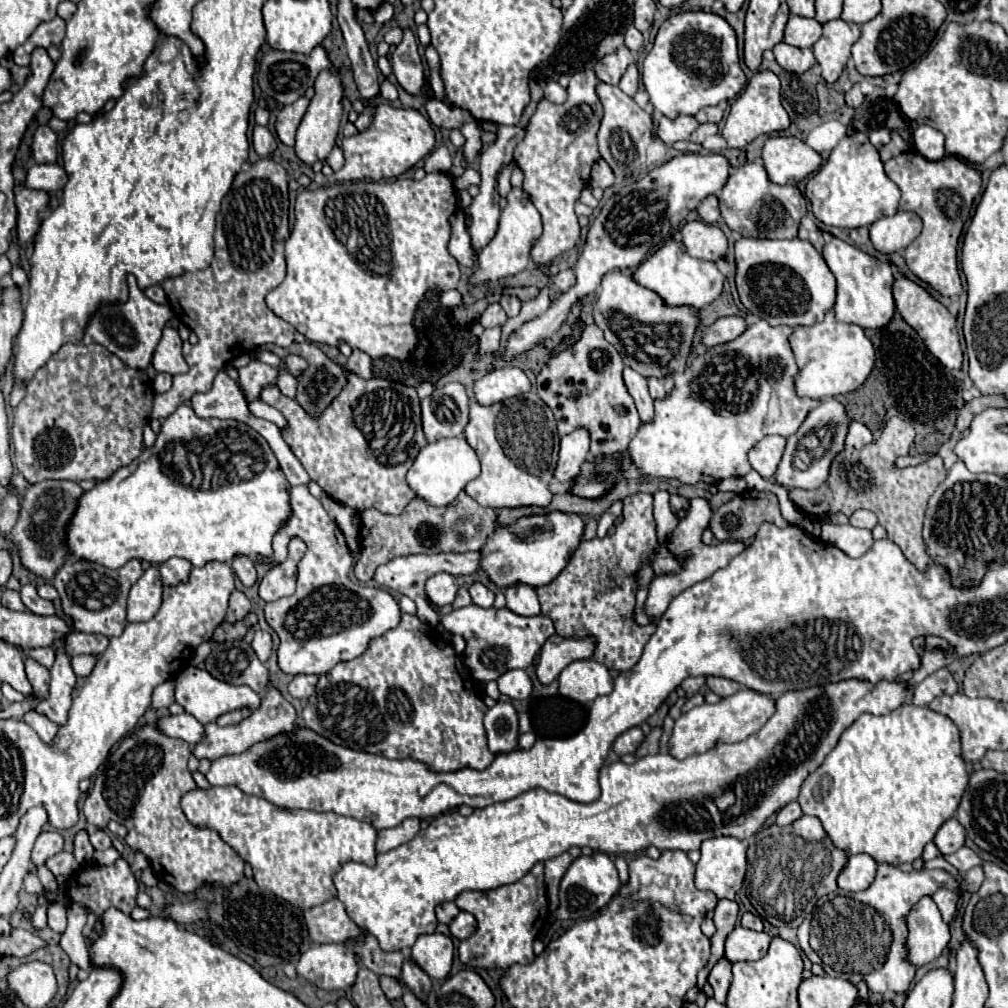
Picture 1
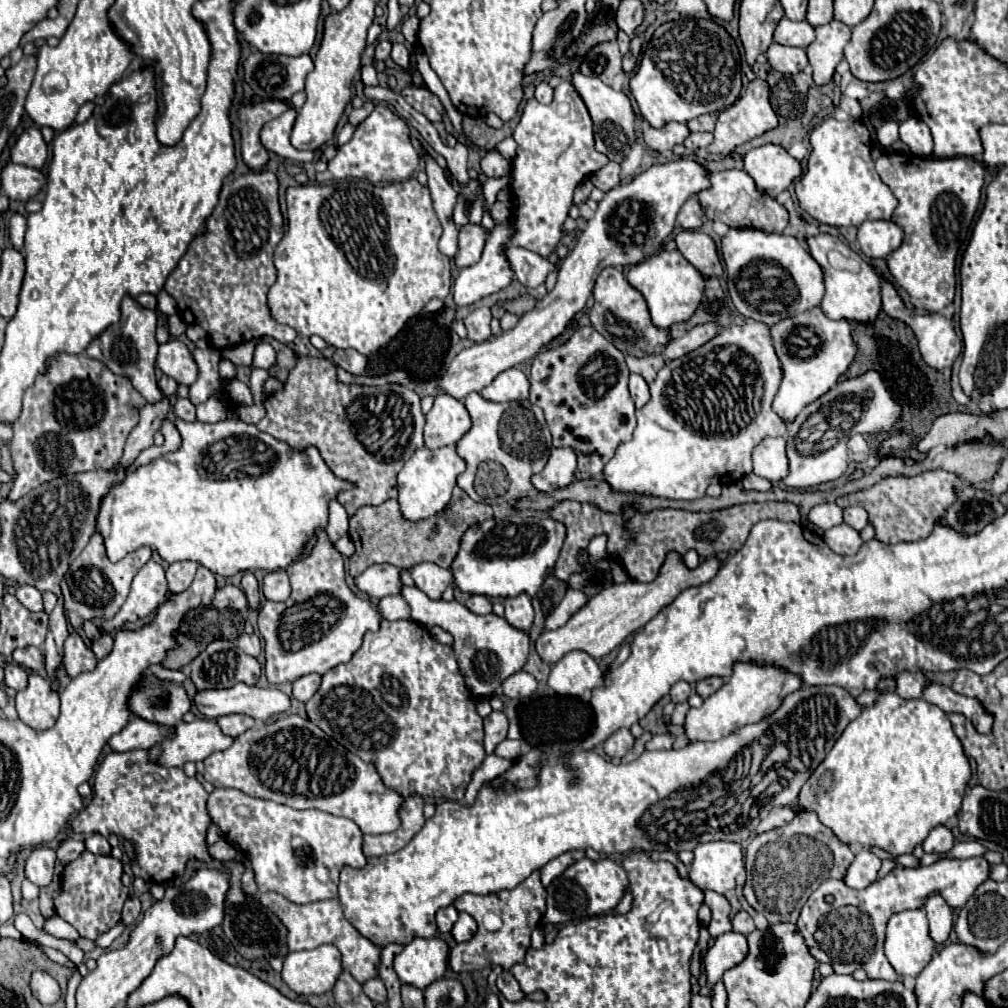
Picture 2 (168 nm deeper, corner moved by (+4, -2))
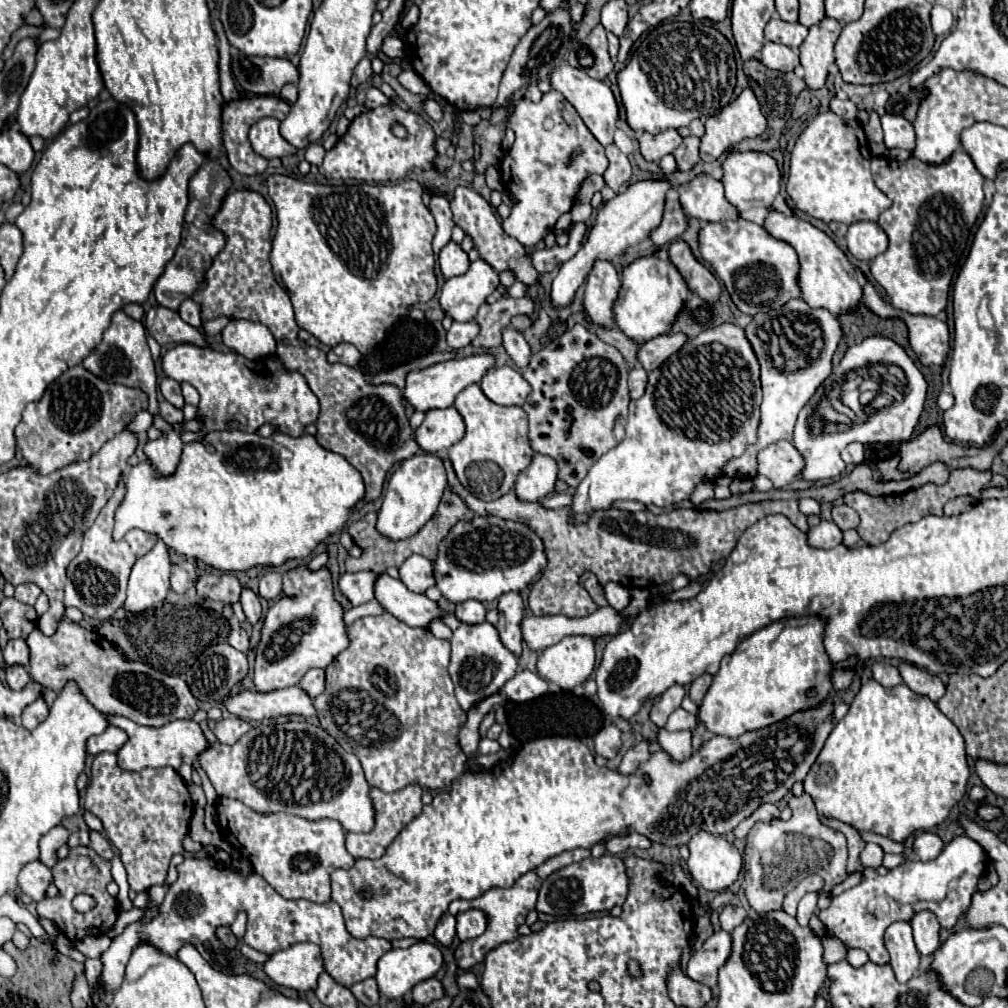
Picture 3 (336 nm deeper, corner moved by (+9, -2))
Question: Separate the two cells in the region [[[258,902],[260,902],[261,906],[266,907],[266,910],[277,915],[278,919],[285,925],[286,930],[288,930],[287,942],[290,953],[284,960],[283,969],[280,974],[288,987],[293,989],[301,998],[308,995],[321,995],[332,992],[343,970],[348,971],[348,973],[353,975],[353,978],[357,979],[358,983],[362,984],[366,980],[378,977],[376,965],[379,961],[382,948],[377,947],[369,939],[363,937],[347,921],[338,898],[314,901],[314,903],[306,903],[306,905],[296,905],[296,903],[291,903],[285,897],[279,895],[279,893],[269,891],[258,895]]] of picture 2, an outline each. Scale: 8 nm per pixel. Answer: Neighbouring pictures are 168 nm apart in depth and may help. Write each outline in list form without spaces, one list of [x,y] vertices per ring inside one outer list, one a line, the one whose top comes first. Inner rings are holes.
[[[269,891],[258,895],[258,902],[261,906],[266,907],[266,910],[277,915],[278,919],[285,925],[286,930],[288,930],[287,942],[290,952],[311,950],[314,947],[330,944],[330,946],[337,947],[338,951],[341,952],[343,969],[353,975],[358,983],[363,984],[366,980],[378,977],[376,965],[382,948],[363,937],[347,921],[338,898],[314,901],[314,903],[306,903],[306,905],[296,905],[279,893]]]
[[[324,944],[311,950],[290,952],[284,960],[280,974],[288,987],[302,998],[332,992],[343,970],[341,952],[337,947]]]

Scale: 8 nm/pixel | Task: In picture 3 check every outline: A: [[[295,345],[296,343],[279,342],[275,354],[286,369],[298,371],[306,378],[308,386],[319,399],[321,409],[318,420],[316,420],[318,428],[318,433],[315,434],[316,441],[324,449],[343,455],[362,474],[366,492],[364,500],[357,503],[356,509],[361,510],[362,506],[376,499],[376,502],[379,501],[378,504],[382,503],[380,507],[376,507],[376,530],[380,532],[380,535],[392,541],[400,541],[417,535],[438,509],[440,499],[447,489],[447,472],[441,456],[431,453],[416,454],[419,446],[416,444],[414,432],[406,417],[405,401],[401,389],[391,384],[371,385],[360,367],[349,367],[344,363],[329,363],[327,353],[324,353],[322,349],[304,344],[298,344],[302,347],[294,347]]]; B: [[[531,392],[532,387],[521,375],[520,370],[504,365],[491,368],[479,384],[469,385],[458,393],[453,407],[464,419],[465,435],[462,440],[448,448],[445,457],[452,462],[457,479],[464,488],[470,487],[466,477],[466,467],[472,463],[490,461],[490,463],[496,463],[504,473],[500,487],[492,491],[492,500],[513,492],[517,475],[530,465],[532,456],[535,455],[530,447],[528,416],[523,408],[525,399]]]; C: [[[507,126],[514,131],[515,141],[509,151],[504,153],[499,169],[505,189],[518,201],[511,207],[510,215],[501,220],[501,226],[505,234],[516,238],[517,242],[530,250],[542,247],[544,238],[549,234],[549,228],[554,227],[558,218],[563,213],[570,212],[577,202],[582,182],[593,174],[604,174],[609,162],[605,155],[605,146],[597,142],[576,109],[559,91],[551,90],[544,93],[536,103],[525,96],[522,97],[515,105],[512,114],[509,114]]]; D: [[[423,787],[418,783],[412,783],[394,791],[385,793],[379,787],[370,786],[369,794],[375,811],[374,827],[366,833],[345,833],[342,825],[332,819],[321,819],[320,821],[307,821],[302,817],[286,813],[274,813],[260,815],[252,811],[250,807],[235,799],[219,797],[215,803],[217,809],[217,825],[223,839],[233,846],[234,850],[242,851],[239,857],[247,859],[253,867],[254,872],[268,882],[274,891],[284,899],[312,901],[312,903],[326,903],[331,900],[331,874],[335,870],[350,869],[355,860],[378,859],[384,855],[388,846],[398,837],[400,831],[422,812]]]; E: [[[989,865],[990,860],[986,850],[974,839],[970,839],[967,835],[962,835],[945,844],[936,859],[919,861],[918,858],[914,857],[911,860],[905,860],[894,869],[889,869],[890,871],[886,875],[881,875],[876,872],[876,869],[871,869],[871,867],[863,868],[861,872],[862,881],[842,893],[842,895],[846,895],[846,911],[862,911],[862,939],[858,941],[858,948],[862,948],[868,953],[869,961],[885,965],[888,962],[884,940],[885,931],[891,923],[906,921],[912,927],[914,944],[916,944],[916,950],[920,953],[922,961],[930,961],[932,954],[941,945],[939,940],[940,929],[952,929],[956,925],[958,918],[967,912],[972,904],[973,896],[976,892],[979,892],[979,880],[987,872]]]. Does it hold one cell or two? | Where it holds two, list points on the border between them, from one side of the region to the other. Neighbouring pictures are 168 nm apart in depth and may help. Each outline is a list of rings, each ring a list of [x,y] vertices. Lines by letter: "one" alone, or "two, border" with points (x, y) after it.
A: two, border (415, 454), (404, 458), (387, 475), (379, 501)
B: two, border (479, 383), (481, 390), (497, 404), (522, 406)
C: one
D: two, border (346, 833), (344, 835), (344, 846), (354, 860)
E: two, border (909, 922), (920, 910), (929, 910), (941, 927)

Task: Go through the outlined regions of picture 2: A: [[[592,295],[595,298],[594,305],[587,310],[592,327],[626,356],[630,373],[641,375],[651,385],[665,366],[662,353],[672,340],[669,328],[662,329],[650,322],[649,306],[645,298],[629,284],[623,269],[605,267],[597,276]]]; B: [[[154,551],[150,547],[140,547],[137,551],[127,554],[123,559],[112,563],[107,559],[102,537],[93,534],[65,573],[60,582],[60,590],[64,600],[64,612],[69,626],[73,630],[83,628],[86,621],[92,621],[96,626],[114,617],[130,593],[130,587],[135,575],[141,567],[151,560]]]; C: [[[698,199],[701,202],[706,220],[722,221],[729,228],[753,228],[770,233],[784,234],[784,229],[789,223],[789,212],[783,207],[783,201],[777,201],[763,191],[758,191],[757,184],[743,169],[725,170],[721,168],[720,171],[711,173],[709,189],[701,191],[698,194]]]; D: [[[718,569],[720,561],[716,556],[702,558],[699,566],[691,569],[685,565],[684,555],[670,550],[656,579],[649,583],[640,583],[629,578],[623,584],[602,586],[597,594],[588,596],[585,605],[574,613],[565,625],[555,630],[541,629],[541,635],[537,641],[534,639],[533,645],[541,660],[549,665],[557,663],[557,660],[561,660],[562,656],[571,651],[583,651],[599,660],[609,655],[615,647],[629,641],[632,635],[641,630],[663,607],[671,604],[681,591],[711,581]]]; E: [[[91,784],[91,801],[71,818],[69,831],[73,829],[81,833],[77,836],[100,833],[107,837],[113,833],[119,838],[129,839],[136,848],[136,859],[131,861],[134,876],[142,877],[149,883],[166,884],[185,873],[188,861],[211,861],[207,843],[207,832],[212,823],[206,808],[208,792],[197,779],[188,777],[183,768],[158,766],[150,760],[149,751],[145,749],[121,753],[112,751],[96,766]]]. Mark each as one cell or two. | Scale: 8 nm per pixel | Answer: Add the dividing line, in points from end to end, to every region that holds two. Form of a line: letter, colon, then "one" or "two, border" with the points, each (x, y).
A: two, border (661, 354), (651, 353), (641, 358), (626, 356)
B: one
C: one
D: one
E: one

